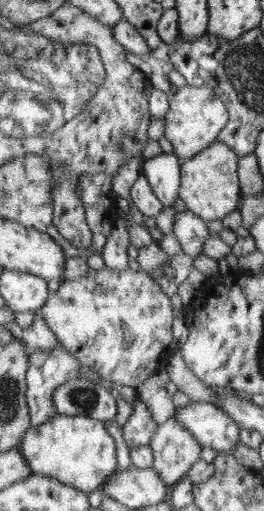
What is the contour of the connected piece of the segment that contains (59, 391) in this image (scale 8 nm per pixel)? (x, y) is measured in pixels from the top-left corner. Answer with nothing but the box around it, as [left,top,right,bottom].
[52,378,116,422]

